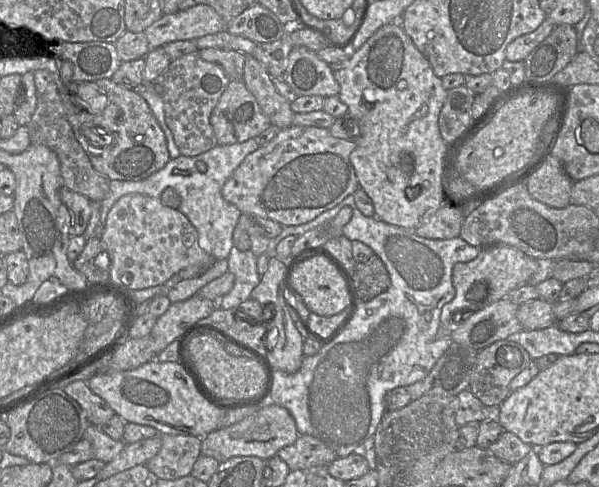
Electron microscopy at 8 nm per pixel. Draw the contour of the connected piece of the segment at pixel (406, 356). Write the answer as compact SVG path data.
M354 195L347 196L342 202L340 202L338 205L333 207L332 209L329 209L320 215L318 215L313 220L301 224L301 225L295 225L295 226L285 226L282 230L282 232L276 236L275 238L270 239L270 243L268 245L266 253L260 255L257 259L257 271L259 273L259 276L265 274L265 272L268 269L268 262L271 256L275 256L274 252L276 249L276 246L278 243L284 239L288 235L297 235L300 236L304 234L305 232L317 227L318 225L326 222L327 220L331 220L339 213L339 211L345 207L350 206L352 208L352 217L350 221L341 228L342 235L350 239L351 241L361 241L364 244L368 245L374 253L380 257L380 259L383 261L389 276L391 280L390 287L383 293L379 294L378 296L374 297L373 299L363 302L359 301L359 304L357 306L356 312L348 324L348 326L343 330L343 332L332 342L328 344L322 344L322 347L320 351L313 355L313 356L305 356L303 357L301 367L298 371L294 373L285 373L279 370L274 371L273 376L273 385L272 390L270 393L270 402L280 405L284 408L286 408L292 417L295 420L296 427L298 430L299 435L306 434L311 435L322 442L324 442L329 448L331 448L335 454L338 457L345 457L350 455L354 452L354 450L359 447L363 442L365 442L368 438L372 437L380 424L383 415L385 414L386 407L385 407L385 397L386 394L396 388L396 387L407 387L411 384L414 384L418 381L423 381L424 378L429 374L437 360L443 355L443 353L447 350L451 340L450 337L437 337L437 333L440 327L440 314L441 309L444 304L451 301L456 294L456 290L454 288L453 282L452 282L452 269L453 266L457 262L469 262L477 257L477 255L480 252L480 249L470 245L468 242L466 242L464 239L462 239L460 236L454 237L451 239L429 239L429 238L423 238L415 234L415 229L406 229L403 227L395 226L388 224L386 222L383 222L382 220L378 219L377 217L367 217L363 215L360 210L358 209Z

